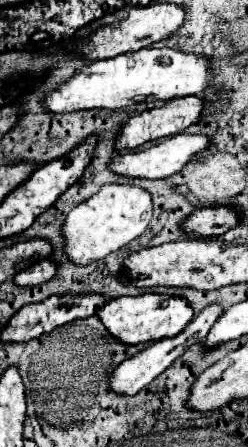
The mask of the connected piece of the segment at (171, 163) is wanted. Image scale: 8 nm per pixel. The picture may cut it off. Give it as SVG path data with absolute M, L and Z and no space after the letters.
M174 134L160 144L138 154L130 152L124 158L112 162L112 170L124 176L140 178L168 178L178 174L196 154L212 146L212 138L204 134Z

